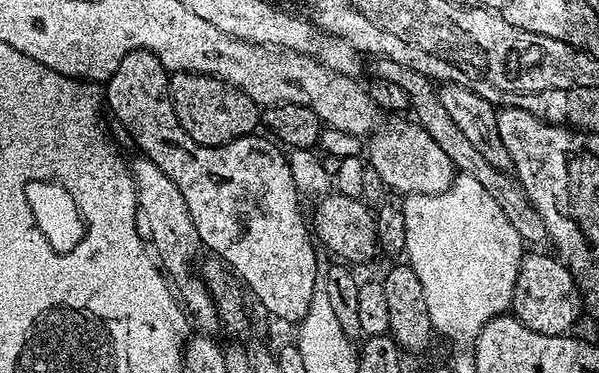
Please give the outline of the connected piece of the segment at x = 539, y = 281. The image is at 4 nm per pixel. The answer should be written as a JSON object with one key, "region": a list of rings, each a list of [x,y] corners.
{"region":[[[540,249],[525,250],[514,281],[510,311],[524,327],[534,329],[534,333],[563,335],[573,330],[572,326],[579,321],[580,315],[582,319],[582,300],[568,266],[555,254],[552,255],[543,255]]]}

